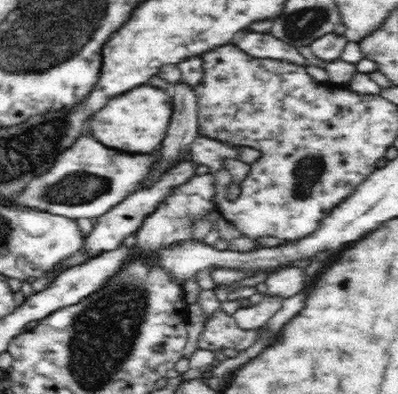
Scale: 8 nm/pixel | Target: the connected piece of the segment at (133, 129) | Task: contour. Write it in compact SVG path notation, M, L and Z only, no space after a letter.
M140 85L138 89L130 89L128 93L122 93L120 97L114 97L108 101L100 113L96 113L96 119L92 121L92 135L98 143L102 143L108 149L116 149L116 152L124 151L124 155L140 157L155 155L160 147L166 125L172 119L172 97L168 97L162 89Z

